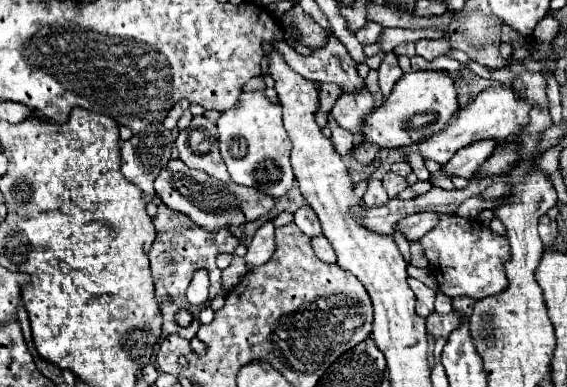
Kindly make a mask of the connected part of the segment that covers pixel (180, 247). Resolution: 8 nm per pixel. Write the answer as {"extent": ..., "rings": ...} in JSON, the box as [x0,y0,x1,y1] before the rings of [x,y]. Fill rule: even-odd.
{"extent":[150,205,238,339],"rings":[[[166,205],[158,207],[158,215],[154,217],[154,227],[156,227],[156,241],[150,249],[150,265],[152,265],[152,273],[154,273],[154,281],[156,281],[156,299],[160,301],[160,309],[162,309],[162,317],[164,317],[164,337],[168,337],[170,333],[176,333],[184,339],[192,339],[200,327],[198,315],[202,307],[194,307],[188,303],[186,299],[186,289],[192,281],[192,275],[198,269],[206,269],[208,277],[210,277],[210,299],[214,299],[216,295],[222,295],[222,271],[216,267],[216,257],[220,253],[234,253],[234,249],[238,247],[238,239],[228,231],[222,229],[218,233],[206,233],[206,229],[200,229],[198,225],[194,225],[186,215],[182,213],[172,213]],[[180,309],[188,309],[194,315],[194,321],[190,327],[180,327],[174,321],[174,315]]]}

